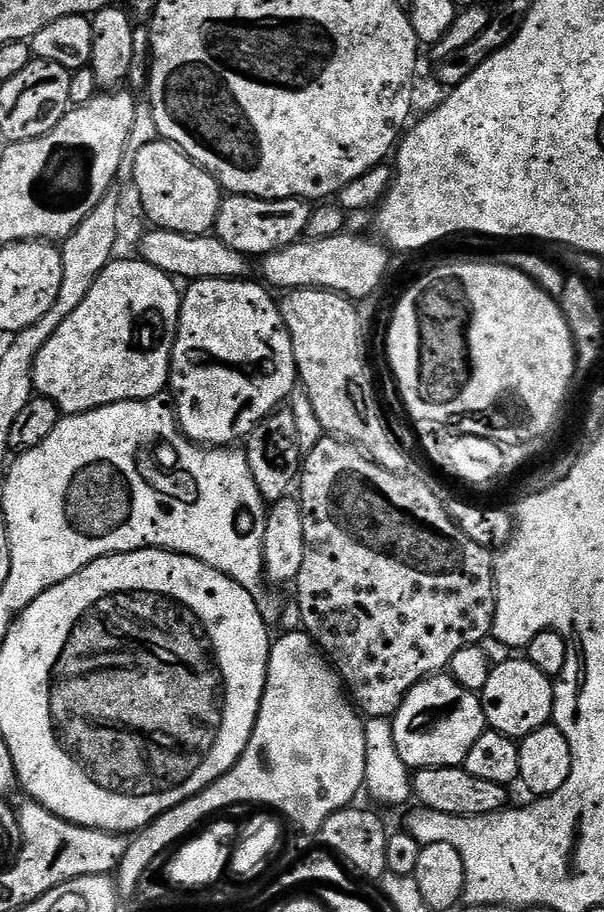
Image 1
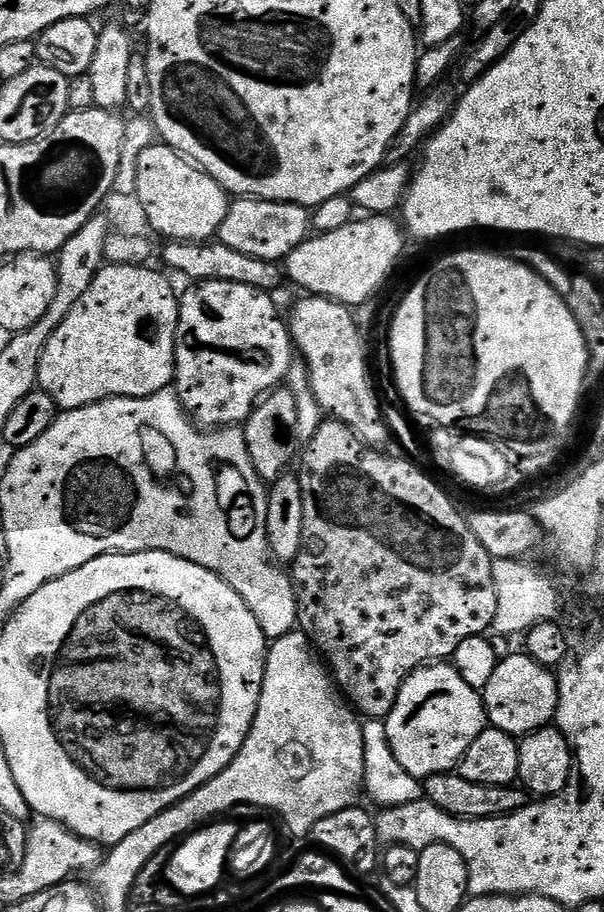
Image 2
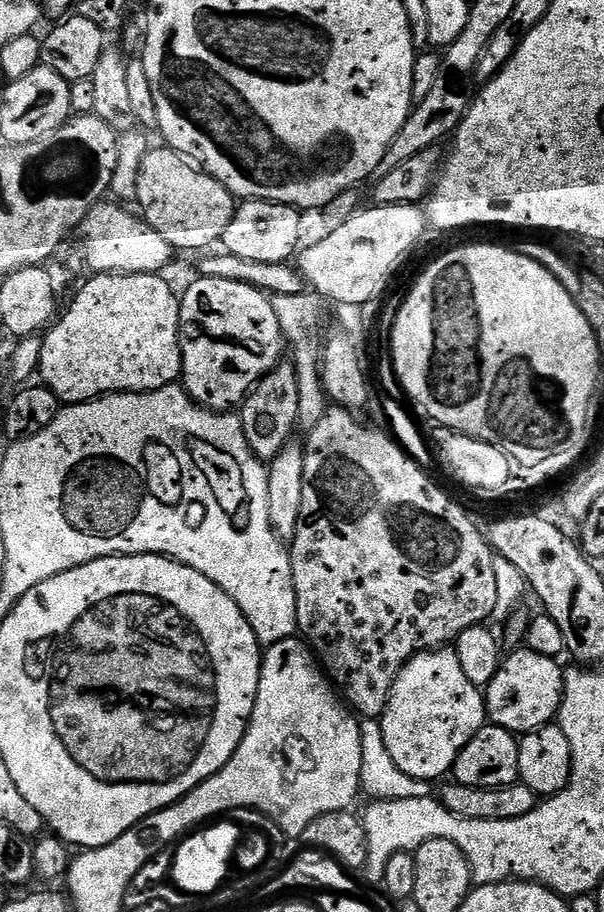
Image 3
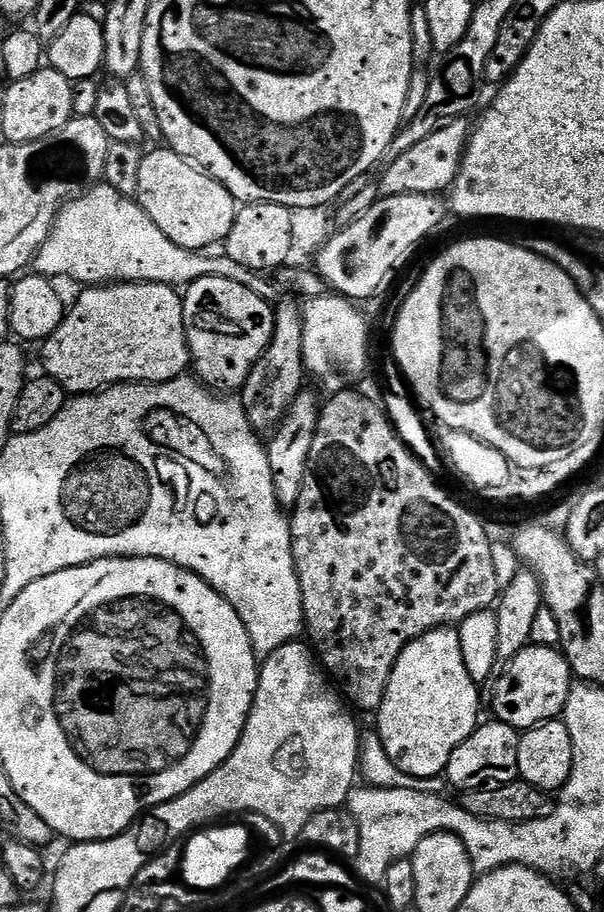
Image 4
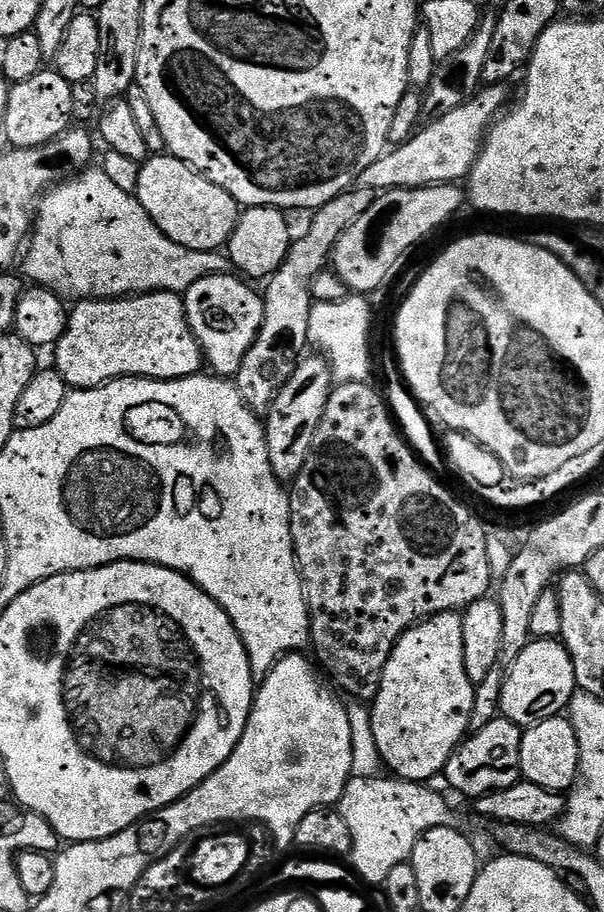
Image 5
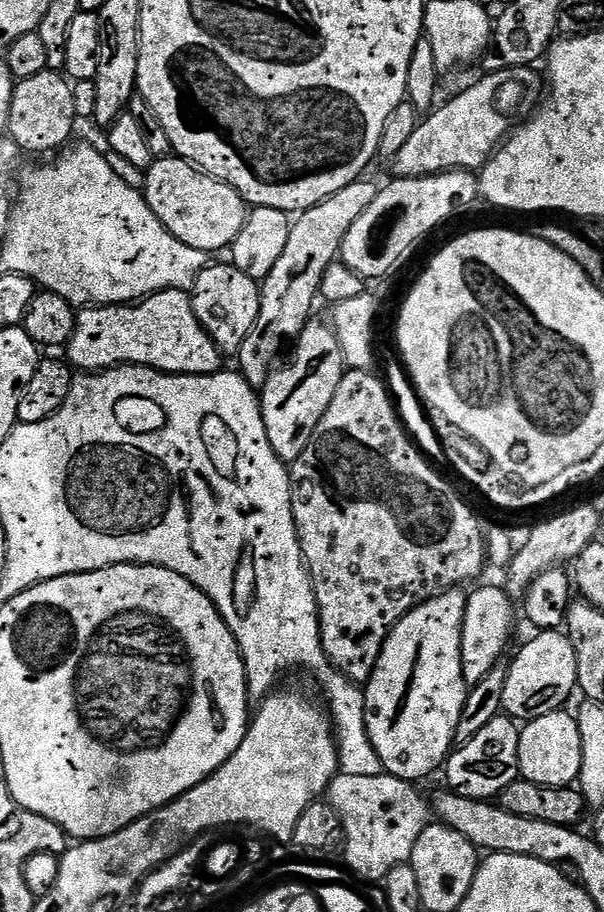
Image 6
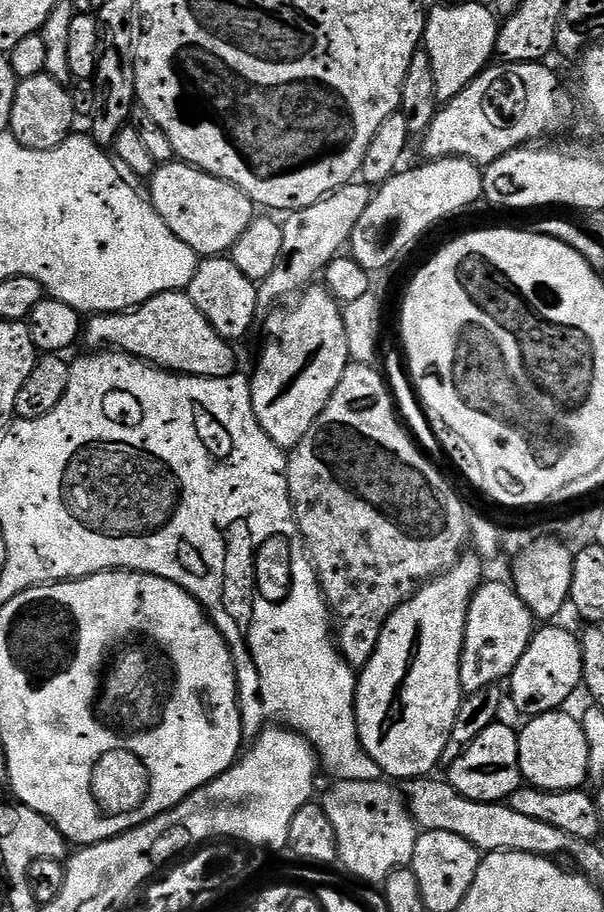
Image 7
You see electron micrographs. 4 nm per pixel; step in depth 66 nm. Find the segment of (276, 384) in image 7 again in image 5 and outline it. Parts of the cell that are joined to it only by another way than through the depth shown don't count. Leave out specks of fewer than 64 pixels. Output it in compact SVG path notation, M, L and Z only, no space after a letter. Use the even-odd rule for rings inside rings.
M308 354L296 365L294 374L274 398L266 417L266 435L270 466L281 484L291 485L298 478L302 466L306 466L318 422L322 422L322 414L326 410L326 402L333 387L332 367L327 359L320 354Z

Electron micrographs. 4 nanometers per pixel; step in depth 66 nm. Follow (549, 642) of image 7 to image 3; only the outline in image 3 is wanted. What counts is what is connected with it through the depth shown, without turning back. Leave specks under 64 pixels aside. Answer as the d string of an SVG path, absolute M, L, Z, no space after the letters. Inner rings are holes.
M512 650L512 653L503 657L500 669L496 676L488 683L486 689L486 716L493 724L506 729L513 734L533 732L543 724L551 724L557 719L560 703L564 697L565 669L559 668L557 661L550 656L543 656L537 652L527 650Z

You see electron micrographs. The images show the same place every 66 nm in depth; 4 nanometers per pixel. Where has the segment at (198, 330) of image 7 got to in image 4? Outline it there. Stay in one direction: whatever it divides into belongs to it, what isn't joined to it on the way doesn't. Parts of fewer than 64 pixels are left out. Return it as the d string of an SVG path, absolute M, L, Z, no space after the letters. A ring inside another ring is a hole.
M105 284L103 286L88 286L76 301L71 301L70 307L64 313L64 321L54 330L49 340L43 341L44 368L43 371L63 386L68 394L95 394L105 386L118 384L165 384L168 380L178 380L189 371L190 357L188 354L188 339L184 333L184 302L181 293L171 284Z

